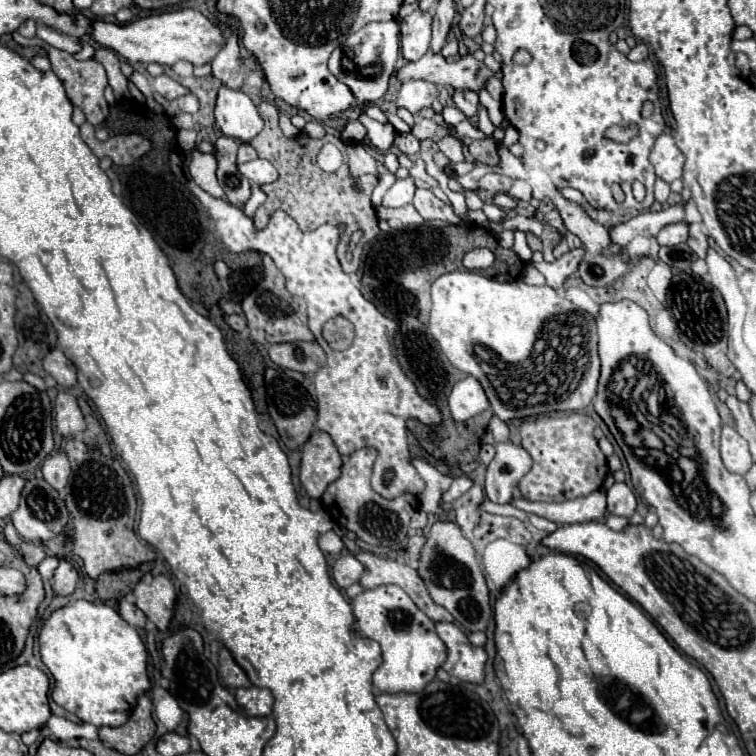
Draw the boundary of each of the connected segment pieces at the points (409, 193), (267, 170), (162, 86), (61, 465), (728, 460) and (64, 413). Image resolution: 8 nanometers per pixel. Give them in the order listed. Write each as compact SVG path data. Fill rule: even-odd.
M412 178L396 180L396 182L392 184L392 188L384 194L382 206L388 206L388 208L406 206L406 204L410 204L412 198L414 198L414 190L416 190L416 184L414 184Z
M256 158L256 160L246 162L246 164L238 164L238 170L252 184L268 184L268 182L274 182L278 178L276 168L268 160L262 160L262 158Z
M162 74L162 76L158 76L158 78L152 78L152 82L154 82L152 90L156 90L158 94L162 94L168 102L174 100L174 98L180 98L180 96L184 96L184 94L190 92L190 90L186 90L180 82L172 80L172 78L166 76L166 74Z
M62 452L48 456L46 462L42 464L42 474L44 474L44 480L54 490L62 490L66 486L66 482L68 482L68 474L70 474L68 458Z
M734 426L722 428L720 454L724 466L734 474L746 474L752 468L752 456L746 446L746 440L736 432Z
M60 390L58 396L56 396L56 406L54 408L56 408L56 430L58 430L58 434L70 438L76 432L86 430L84 416L78 408L76 398L70 392Z

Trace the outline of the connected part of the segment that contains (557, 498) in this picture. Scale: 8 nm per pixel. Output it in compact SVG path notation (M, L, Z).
M580 412L524 420L520 436L522 446L526 446L532 456L532 468L518 484L520 494L532 502L564 502L598 490L608 474L608 464L594 438L594 426L596 422Z

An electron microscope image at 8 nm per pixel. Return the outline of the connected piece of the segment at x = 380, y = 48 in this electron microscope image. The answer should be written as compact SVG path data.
M394 20L370 22L358 32L354 32L342 46L338 46L332 52L328 60L328 68L340 82L350 86L352 94L360 104L366 104L384 96L388 88L388 80L396 68L398 52L400 52L400 32L396 22Z

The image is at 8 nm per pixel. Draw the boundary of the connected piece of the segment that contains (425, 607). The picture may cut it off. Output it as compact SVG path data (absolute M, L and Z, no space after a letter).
M360 552L356 554L356 558L364 564L364 576L360 578L360 586L362 588L376 588L376 586L384 586L384 584L396 584L400 586L410 598L412 602L434 622L452 622L452 614L448 610L444 610L442 606L436 606L432 602L432 598L426 594L426 586L424 582L418 578L416 570L390 560L390 558L380 558L368 552Z

